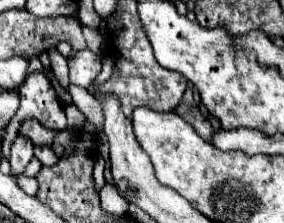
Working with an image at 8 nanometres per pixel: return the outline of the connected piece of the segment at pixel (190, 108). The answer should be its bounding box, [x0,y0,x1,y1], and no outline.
[174,89,216,141]

